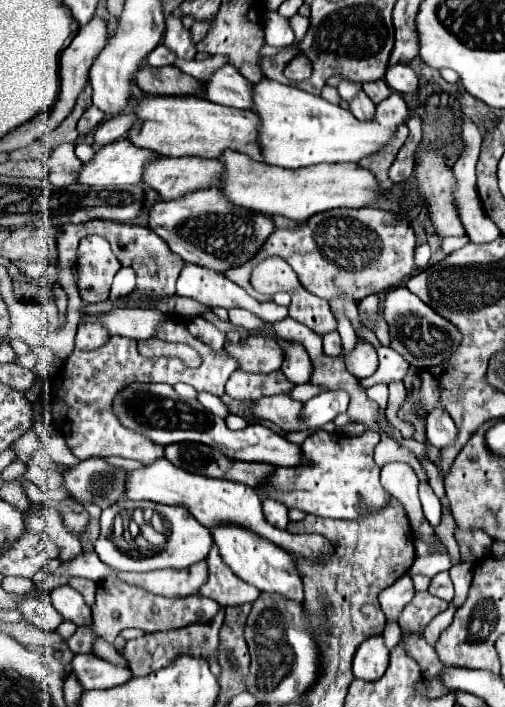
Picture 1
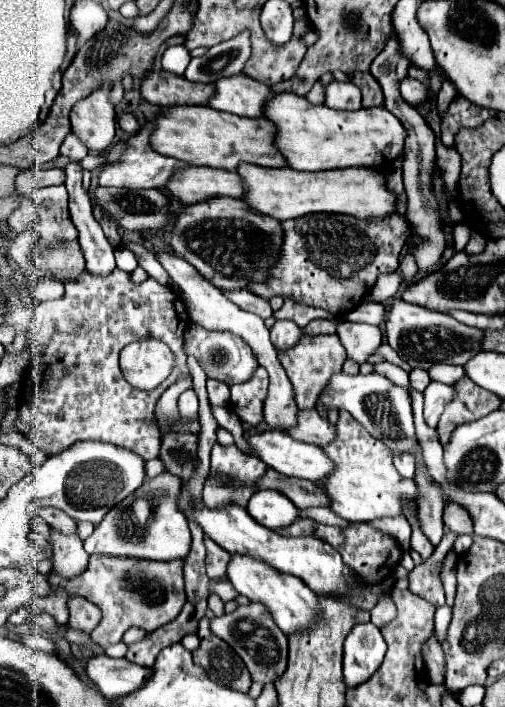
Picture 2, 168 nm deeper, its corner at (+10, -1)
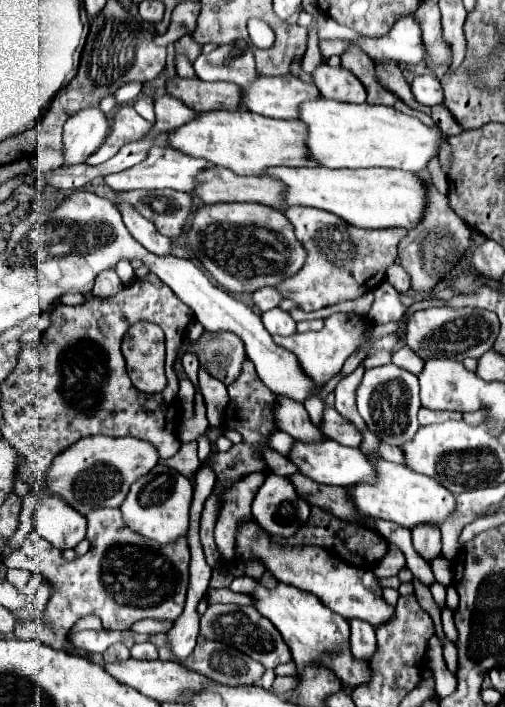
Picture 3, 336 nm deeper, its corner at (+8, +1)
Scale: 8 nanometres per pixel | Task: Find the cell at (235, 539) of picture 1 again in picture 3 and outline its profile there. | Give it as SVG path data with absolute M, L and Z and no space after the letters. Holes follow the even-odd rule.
M282 582L274 590L266 590L264 586L258 584L252 594L252 600L254 600L254 608L280 630L288 648L292 650L292 658L296 666L304 668L312 662L322 662L324 666L334 670L334 674L342 680L344 688L356 688L370 680L368 660L354 658L350 652L348 620L322 606L318 598L314 598L314 594L294 590L294 586Z

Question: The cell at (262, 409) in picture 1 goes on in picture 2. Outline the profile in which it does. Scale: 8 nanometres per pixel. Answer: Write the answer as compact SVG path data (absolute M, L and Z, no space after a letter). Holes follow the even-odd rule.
M312 408L312 410L298 410L296 426L292 426L288 430L282 430L282 432L292 436L294 440L324 446L336 434L334 430L336 428L328 420L322 420L320 414L316 412L316 408Z

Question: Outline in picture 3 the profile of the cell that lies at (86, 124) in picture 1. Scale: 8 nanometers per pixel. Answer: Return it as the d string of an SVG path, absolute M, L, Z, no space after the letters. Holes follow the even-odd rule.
M106 270L106 272L98 274L94 288L92 288L92 296L98 300L106 300L106 298L114 298L120 290L122 290L122 284L120 284L116 272Z

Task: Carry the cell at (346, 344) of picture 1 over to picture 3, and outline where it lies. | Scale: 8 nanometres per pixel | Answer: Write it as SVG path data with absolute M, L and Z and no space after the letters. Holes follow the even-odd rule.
M396 364L376 366L364 372L364 378L358 386L358 412L372 434L382 438L384 442L390 442L392 446L402 446L402 442L410 440L414 432L420 428L416 420L416 414L422 406L418 392L418 378L408 370L398 368Z

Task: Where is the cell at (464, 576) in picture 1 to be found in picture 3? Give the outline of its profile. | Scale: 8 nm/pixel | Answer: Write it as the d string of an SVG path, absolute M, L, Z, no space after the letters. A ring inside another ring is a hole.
M442 638L442 646L444 646L444 660L448 664L448 670L452 674L456 674L456 668L458 668L458 650L454 644L450 644L448 638Z

